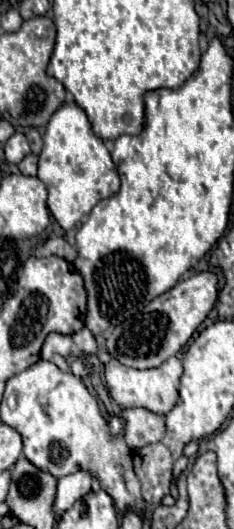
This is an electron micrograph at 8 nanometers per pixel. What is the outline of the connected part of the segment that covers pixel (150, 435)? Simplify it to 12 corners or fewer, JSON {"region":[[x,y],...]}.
{"region":[[122,409],[130,449],[162,441],[164,415]]}

